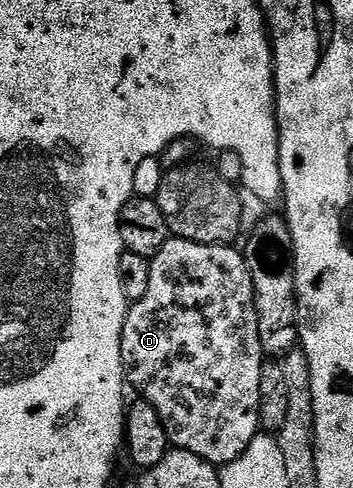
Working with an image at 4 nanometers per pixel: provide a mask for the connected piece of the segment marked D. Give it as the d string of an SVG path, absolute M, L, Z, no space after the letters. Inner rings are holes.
M171 238L150 260L150 280L148 281L148 293L144 297L129 304L122 330L122 364L126 370L126 378L129 386L134 387L141 395L160 413L160 421L166 430L166 436L170 438L171 444L179 451L196 453L204 461L213 463L221 469L226 464L236 461L248 445L260 433L260 377L262 376L262 365L264 356L260 345L260 333L258 332L258 314L256 313L256 301L254 300L254 282L250 267L246 263L245 254L237 251L234 245L204 245L193 243L187 239Z

